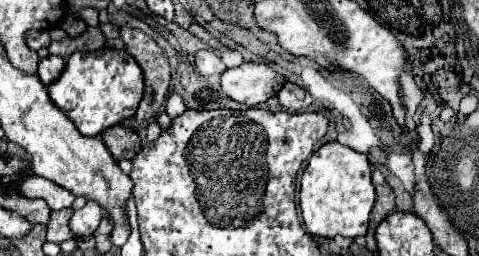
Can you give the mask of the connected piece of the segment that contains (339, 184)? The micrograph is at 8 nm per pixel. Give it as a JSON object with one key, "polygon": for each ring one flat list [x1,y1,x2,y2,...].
{"polygon":[[337,141,321,145,309,159,301,177,299,207,303,223,311,235,321,237,359,237,367,233,369,215,375,203,375,187,371,183,369,159,355,149]]}

